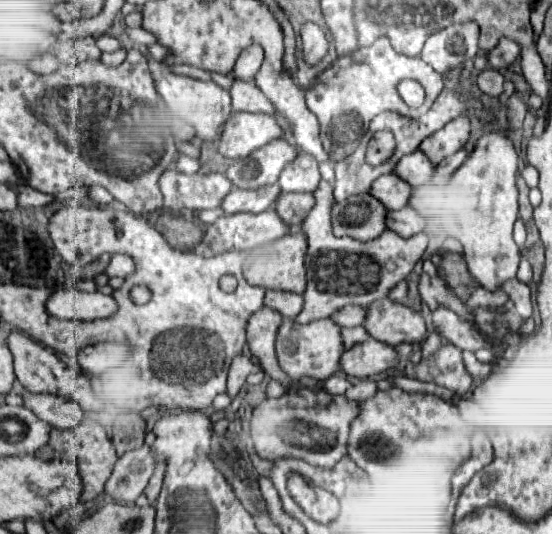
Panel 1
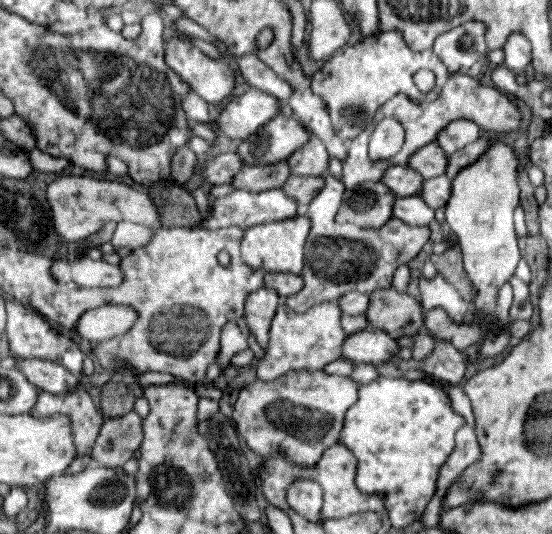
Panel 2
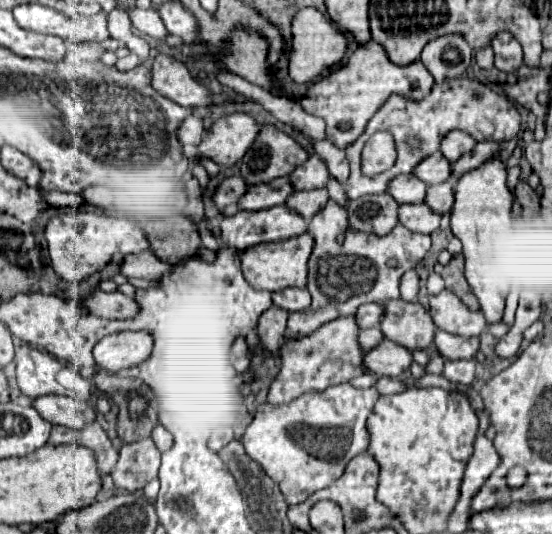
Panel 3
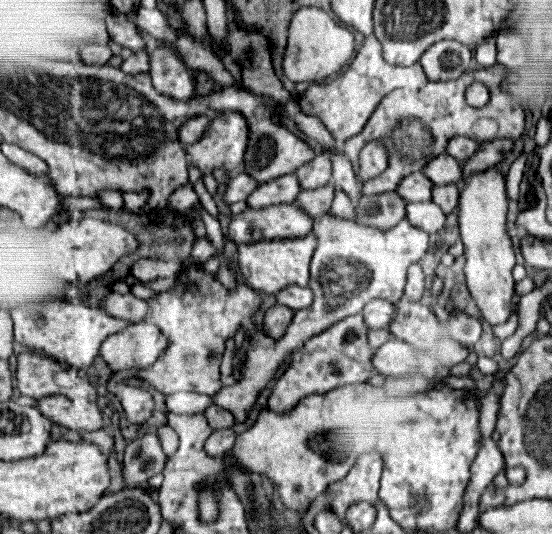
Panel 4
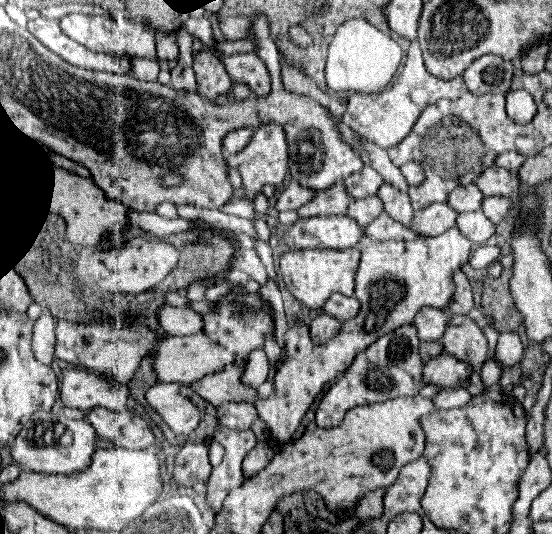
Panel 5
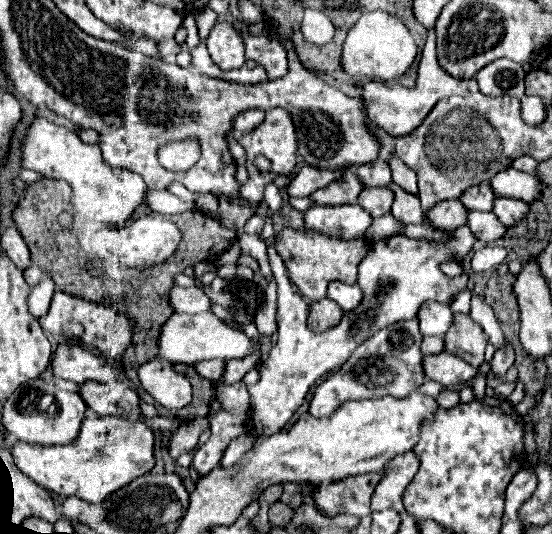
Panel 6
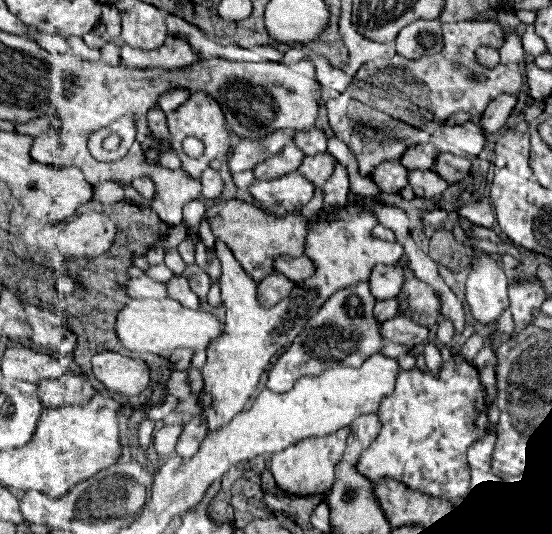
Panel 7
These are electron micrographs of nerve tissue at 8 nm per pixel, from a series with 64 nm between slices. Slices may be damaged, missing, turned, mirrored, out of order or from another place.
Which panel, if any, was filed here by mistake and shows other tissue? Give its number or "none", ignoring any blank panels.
none

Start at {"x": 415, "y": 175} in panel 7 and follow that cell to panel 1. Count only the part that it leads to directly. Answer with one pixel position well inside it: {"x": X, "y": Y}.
{"x": 406, "y": 222}

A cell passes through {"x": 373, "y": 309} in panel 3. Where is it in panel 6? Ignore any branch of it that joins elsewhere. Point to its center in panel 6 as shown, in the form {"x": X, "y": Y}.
{"x": 435, "y": 318}

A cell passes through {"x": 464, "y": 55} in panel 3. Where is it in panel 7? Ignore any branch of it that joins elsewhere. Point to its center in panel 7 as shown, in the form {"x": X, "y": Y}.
{"x": 423, "y": 38}

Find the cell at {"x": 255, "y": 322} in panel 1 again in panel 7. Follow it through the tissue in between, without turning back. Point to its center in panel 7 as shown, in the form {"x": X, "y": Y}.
{"x": 274, "y": 288}

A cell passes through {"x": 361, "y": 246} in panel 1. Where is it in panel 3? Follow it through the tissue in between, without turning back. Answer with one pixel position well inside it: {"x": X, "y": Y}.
{"x": 365, "y": 268}

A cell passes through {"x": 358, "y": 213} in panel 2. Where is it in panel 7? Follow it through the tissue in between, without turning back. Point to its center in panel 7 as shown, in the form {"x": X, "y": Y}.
{"x": 391, "y": 177}

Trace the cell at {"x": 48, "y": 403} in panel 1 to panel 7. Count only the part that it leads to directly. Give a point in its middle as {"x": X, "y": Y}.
{"x": 70, "y": 391}

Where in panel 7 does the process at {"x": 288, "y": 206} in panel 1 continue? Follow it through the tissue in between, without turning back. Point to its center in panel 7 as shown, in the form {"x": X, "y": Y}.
{"x": 318, "y": 169}

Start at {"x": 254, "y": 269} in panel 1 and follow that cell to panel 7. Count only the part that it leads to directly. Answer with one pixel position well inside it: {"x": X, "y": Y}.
{"x": 257, "y": 238}

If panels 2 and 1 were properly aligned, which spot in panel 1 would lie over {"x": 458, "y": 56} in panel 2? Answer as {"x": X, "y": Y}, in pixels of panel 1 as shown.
{"x": 446, "y": 63}

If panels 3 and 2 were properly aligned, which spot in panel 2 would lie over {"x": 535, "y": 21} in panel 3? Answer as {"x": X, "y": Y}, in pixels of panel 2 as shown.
{"x": 550, "y": 21}

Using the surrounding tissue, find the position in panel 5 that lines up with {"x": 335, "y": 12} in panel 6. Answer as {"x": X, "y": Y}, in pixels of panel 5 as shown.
{"x": 317, "y": 23}

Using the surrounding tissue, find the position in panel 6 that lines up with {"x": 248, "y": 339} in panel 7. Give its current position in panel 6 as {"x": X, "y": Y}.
{"x": 298, "y": 362}

